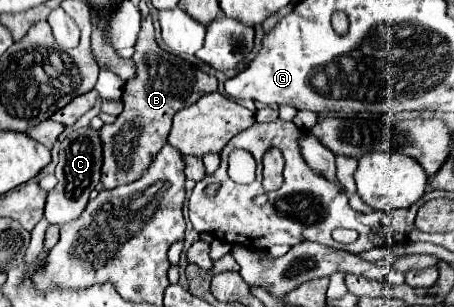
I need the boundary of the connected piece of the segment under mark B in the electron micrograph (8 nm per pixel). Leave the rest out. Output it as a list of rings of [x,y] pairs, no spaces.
[[[141,16],[141,30],[135,44],[135,76],[125,82],[123,102],[125,108],[113,124],[105,124],[99,130],[103,144],[101,182],[105,190],[113,190],[123,184],[135,182],[149,168],[159,150],[167,144],[171,118],[181,108],[195,104],[201,96],[217,90],[217,78],[201,72],[191,62],[185,62],[165,50],[161,50],[153,36],[155,28],[151,16]]]

